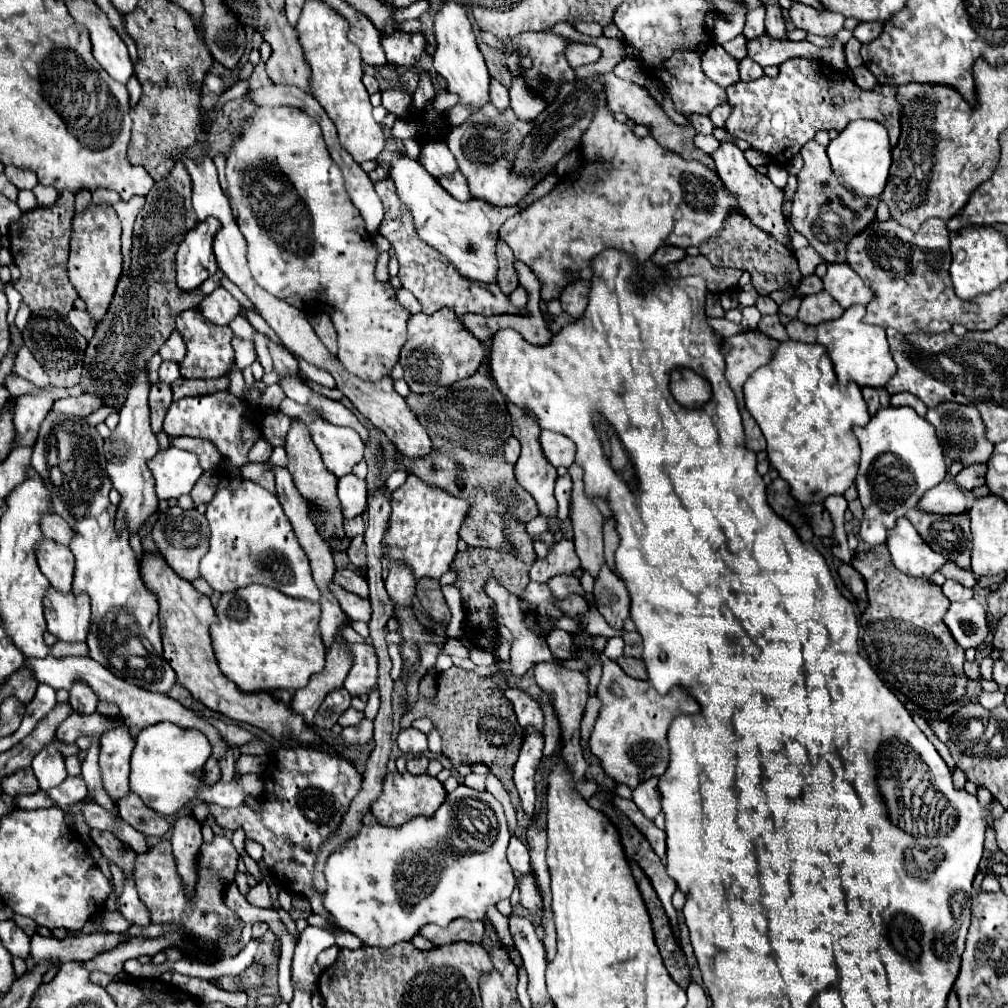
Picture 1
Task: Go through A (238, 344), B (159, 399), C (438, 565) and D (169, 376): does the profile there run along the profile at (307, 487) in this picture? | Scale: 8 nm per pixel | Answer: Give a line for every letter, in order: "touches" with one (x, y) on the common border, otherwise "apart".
A: apart
B: apart
C: apart
D: apart

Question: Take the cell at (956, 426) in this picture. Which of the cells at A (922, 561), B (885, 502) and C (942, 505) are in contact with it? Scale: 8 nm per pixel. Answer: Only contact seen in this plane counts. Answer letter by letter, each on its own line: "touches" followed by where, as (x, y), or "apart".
A: apart
B: touches (938, 439)
C: apart

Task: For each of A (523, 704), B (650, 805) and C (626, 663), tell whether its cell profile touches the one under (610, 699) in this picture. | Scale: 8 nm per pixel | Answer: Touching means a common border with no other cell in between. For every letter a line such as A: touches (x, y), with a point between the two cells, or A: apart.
A: apart
B: touches (643, 780)
C: touches (629, 674)

